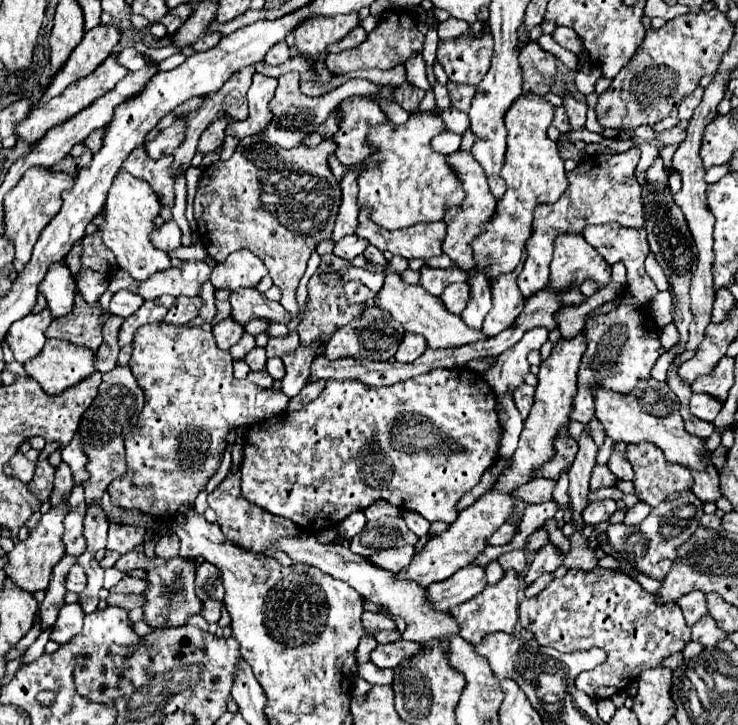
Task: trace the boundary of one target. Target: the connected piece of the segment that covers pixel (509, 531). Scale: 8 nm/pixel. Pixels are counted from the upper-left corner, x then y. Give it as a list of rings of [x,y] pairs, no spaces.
[[[504,523],[502,527],[498,527],[498,529],[494,531],[494,535],[490,535],[490,539],[486,539],[486,543],[488,543],[488,545],[506,545],[506,543],[512,541],[514,533],[516,533],[514,525]]]

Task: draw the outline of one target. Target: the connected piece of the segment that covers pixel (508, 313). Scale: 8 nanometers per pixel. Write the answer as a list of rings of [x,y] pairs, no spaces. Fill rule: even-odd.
[[[522,263],[512,273],[502,273],[492,281],[492,309],[488,311],[482,323],[484,335],[488,337],[498,335],[506,327],[510,327],[514,319],[520,315],[524,307],[522,293],[518,291],[518,285],[516,285],[516,277],[520,269],[522,269]]]

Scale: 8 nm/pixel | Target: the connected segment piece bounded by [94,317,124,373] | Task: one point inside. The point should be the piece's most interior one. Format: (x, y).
(105, 360)

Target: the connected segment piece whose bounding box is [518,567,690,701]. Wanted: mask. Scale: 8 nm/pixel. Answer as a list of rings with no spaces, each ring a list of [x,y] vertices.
[[[600,567],[592,571],[568,569],[562,579],[552,579],[536,597],[524,597],[518,621],[534,633],[540,645],[550,645],[556,651],[600,647],[608,653],[606,663],[574,679],[574,685],[596,701],[624,691],[642,671],[660,667],[664,657],[682,651],[690,641],[690,627],[676,603],[656,605],[654,595],[646,593],[632,577]]]

